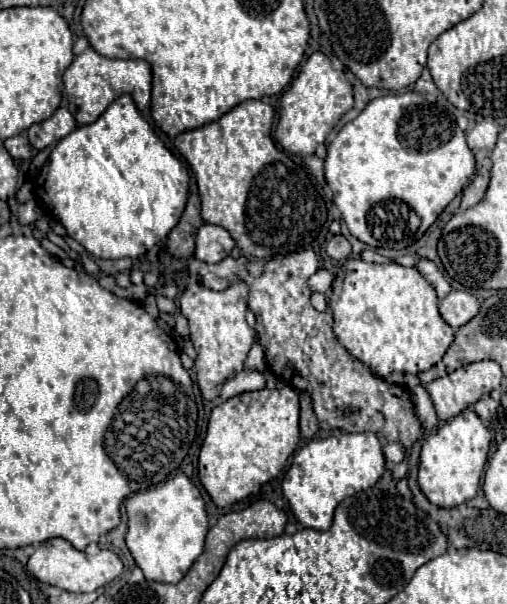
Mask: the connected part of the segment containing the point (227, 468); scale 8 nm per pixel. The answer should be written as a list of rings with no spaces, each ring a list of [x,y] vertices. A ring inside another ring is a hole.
[[[293,388],[243,392],[213,408],[199,454],[199,480],[217,506],[231,506],[273,480],[299,444],[299,396]]]

